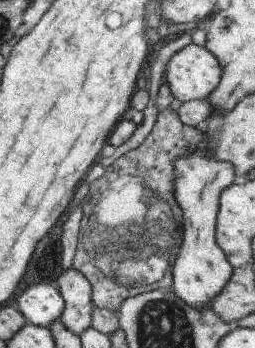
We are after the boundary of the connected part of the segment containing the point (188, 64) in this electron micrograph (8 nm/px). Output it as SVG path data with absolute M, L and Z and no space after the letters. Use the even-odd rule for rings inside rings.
M190 43L170 57L163 73L173 98L186 102L206 99L221 78L221 67L204 47Z

